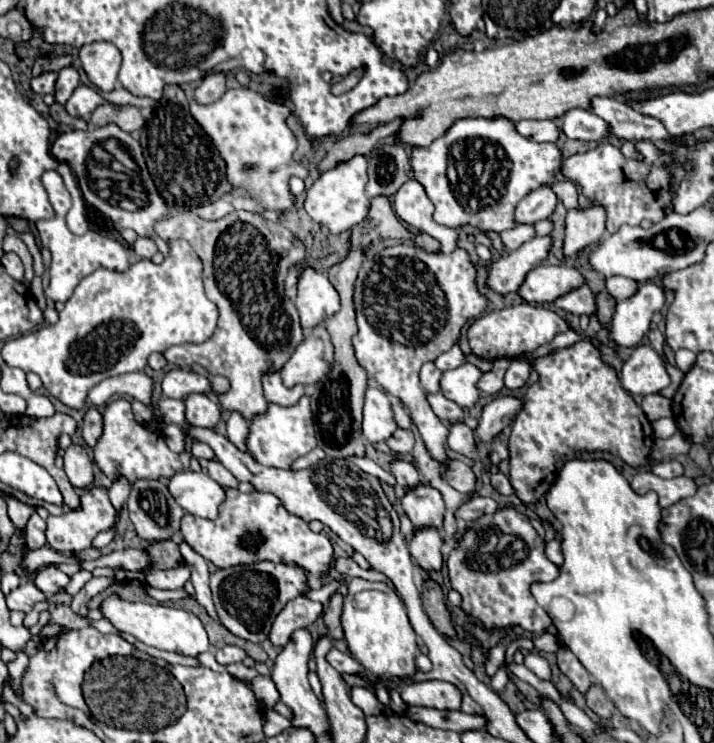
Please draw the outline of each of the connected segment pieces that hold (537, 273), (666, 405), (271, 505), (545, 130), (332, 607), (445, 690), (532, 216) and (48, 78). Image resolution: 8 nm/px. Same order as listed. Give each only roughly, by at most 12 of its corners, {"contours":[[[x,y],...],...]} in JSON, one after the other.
{"contours":[[[550,252],[518,289],[528,303],[552,303],[584,285]],[[646,395],[640,403],[650,421],[672,417],[672,401]],[[224,487],[214,521],[180,532],[220,569],[260,561],[304,569],[322,587],[334,563],[274,495]],[[518,121],[516,131],[530,141],[556,141],[552,121]],[[342,595],[330,597],[322,613],[328,637],[344,639],[340,627]],[[446,681],[406,683],[408,705],[460,709],[460,691]],[[550,185],[528,193],[516,207],[516,223],[534,225],[556,207]],[[58,73],[32,77],[34,93],[54,93]]]}

